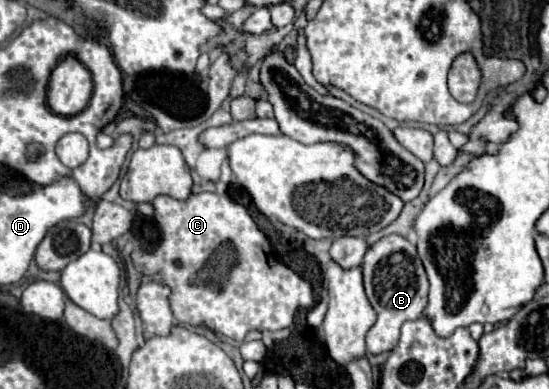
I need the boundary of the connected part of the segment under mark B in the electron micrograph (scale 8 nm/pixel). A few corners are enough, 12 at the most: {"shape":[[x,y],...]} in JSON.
{"shape":[[402,235],[372,243],[364,289],[378,321],[368,353],[392,351],[422,317],[428,279]]}

